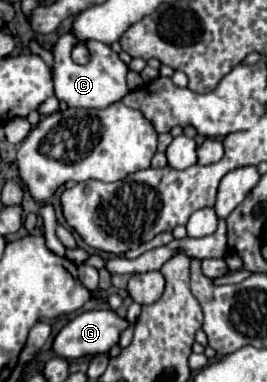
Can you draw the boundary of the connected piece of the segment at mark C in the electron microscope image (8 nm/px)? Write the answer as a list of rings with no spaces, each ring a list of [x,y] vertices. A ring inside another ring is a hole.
[[[71,33],[61,35],[61,37],[57,39],[57,43],[53,45],[53,55],[55,55],[55,77],[53,77],[53,81],[55,81],[55,95],[57,95],[57,99],[65,101],[69,107],[105,109],[109,103],[115,103],[115,101],[119,101],[123,95],[129,93],[129,87],[127,87],[127,81],[125,81],[129,69],[127,69],[127,65],[119,59],[119,55],[117,55],[115,51],[111,51],[111,47],[107,47],[107,45],[103,45],[103,43],[99,43],[99,41],[89,41],[87,47],[89,47],[89,51],[91,51],[91,61],[89,61],[87,65],[77,65],[77,63],[73,63],[71,55],[67,53],[67,35],[71,35]]]

